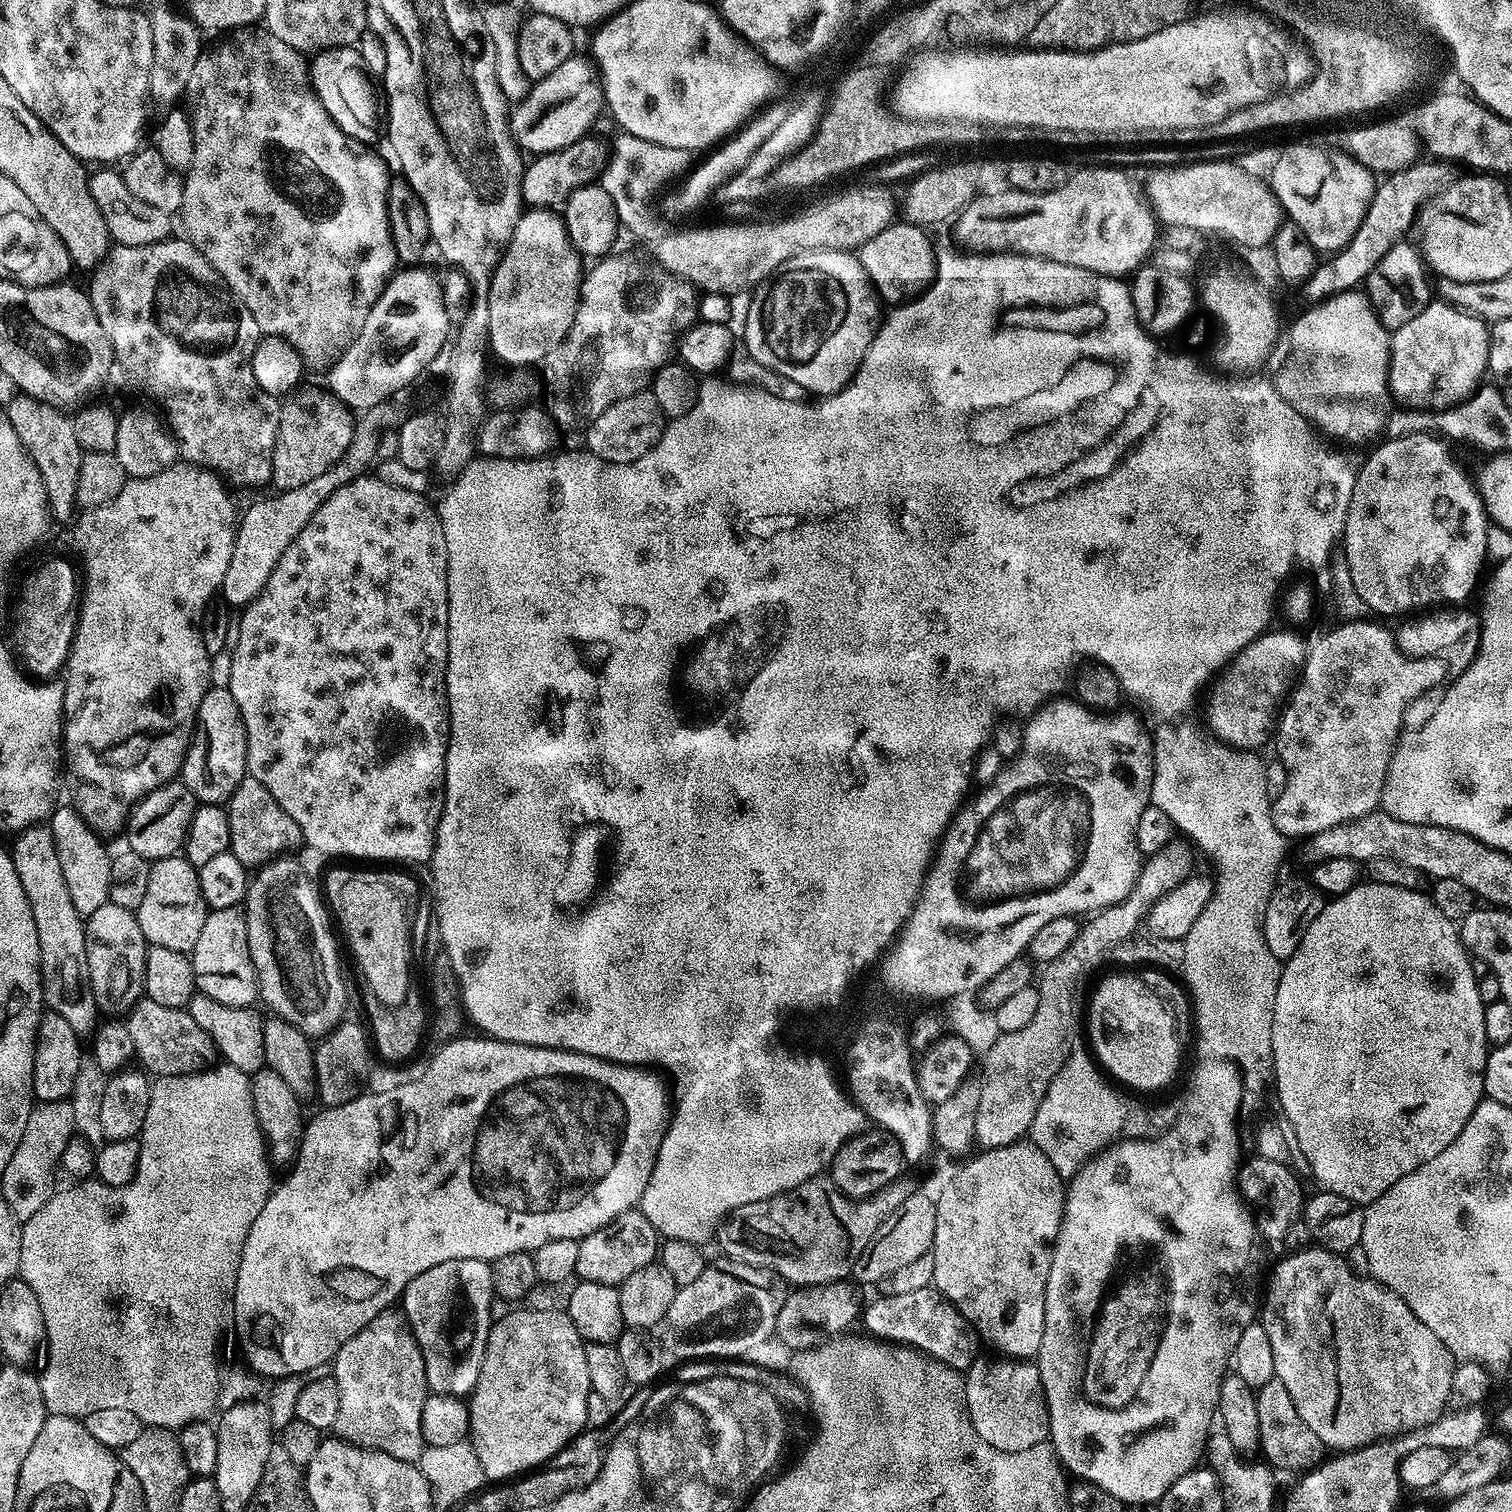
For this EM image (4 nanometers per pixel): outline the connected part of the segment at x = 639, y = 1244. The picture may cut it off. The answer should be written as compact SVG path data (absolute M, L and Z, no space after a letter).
M639 1207L631 1208L629 1212L618 1214L606 1226L594 1230L594 1234L584 1237L580 1241L578 1250L578 1266L576 1276L580 1280L589 1280L599 1284L619 1285L634 1270L642 1270L642 1266L653 1263L658 1256L658 1233L640 1212Z

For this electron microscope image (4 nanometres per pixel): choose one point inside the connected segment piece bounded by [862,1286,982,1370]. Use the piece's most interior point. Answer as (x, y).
(923, 1319)

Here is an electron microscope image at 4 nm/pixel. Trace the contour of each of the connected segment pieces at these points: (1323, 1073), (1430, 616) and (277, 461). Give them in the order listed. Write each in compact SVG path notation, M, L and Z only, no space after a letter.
M1357 882L1341 896L1331 897L1325 903L1322 914L1310 922L1310 930L1298 942L1298 950L1289 960L1283 961L1278 982L1278 994L1274 994L1274 1018L1272 1019L1272 1070L1276 1096L1280 1099L1279 1111L1287 1120L1291 1139L1304 1155L1312 1176L1326 1192L1342 1194L1350 1202L1367 1206L1372 1204L1398 1178L1406 1178L1410 1170L1418 1170L1422 1162L1430 1162L1442 1154L1458 1134L1462 1126L1470 1122L1470 1114L1485 1099L1484 1071L1488 1061L1490 1045L1486 1038L1484 1006L1478 994L1478 972L1472 969L1473 961L1460 938L1457 921L1446 918L1438 906L1434 906L1431 895L1414 890L1402 890L1402 886L1386 886L1371 882Z
M1438 608L1407 620L1410 621L1394 634L1397 649L1407 659L1436 657L1447 665L1451 675L1457 676L1476 656L1480 645L1480 621L1474 612L1470 613L1466 608Z
M300 386L291 394L283 397L278 418L276 445L272 455L272 484L277 489L293 488L318 478L350 446L354 416L341 400L337 400L331 391L320 388Z

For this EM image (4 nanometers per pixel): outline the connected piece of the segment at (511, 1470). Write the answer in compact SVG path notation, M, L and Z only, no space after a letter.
M525 1307L524 1312L508 1312L504 1317L497 1319L492 1325L482 1370L478 1374L478 1382L474 1386L470 1399L467 1401L468 1418L470 1421L470 1445L476 1452L478 1461L482 1464L485 1477L492 1482L508 1482L521 1474L531 1473L541 1466L549 1463L557 1454L565 1451L575 1438L585 1430L588 1423L586 1418L586 1398L592 1393L590 1386L590 1374L586 1371L586 1350L585 1341L578 1334L574 1322L568 1317L567 1311L555 1312L554 1310L534 1310Z

